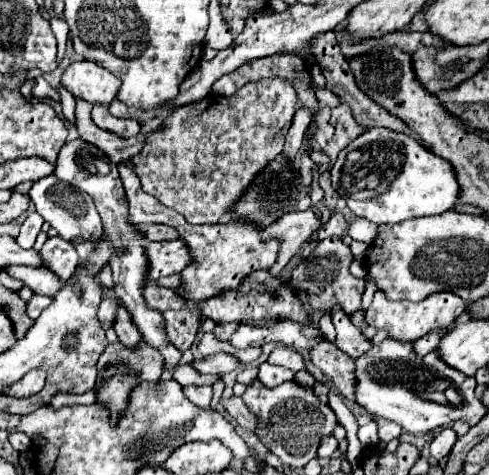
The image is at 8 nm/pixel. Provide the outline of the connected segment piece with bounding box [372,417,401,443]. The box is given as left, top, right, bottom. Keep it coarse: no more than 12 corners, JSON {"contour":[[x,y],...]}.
{"contour":[[372,417],[378,423],[378,437],[388,443],[401,427],[388,419]]}

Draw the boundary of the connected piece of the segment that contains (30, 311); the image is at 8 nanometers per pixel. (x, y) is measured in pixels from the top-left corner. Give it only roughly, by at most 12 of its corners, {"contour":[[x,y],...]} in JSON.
{"contour":[[32,295],[26,315],[36,319],[48,305],[50,297]]}

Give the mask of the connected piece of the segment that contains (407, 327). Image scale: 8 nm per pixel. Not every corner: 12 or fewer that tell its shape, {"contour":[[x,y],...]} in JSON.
{"contour":[[446,291],[420,303],[374,295],[366,323],[414,343],[450,329],[464,303]]}

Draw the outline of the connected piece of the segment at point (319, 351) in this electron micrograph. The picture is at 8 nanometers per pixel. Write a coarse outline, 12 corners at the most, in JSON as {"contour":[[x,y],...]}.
{"contour":[[326,339],[312,347],[312,363],[352,403],[356,365]]}

